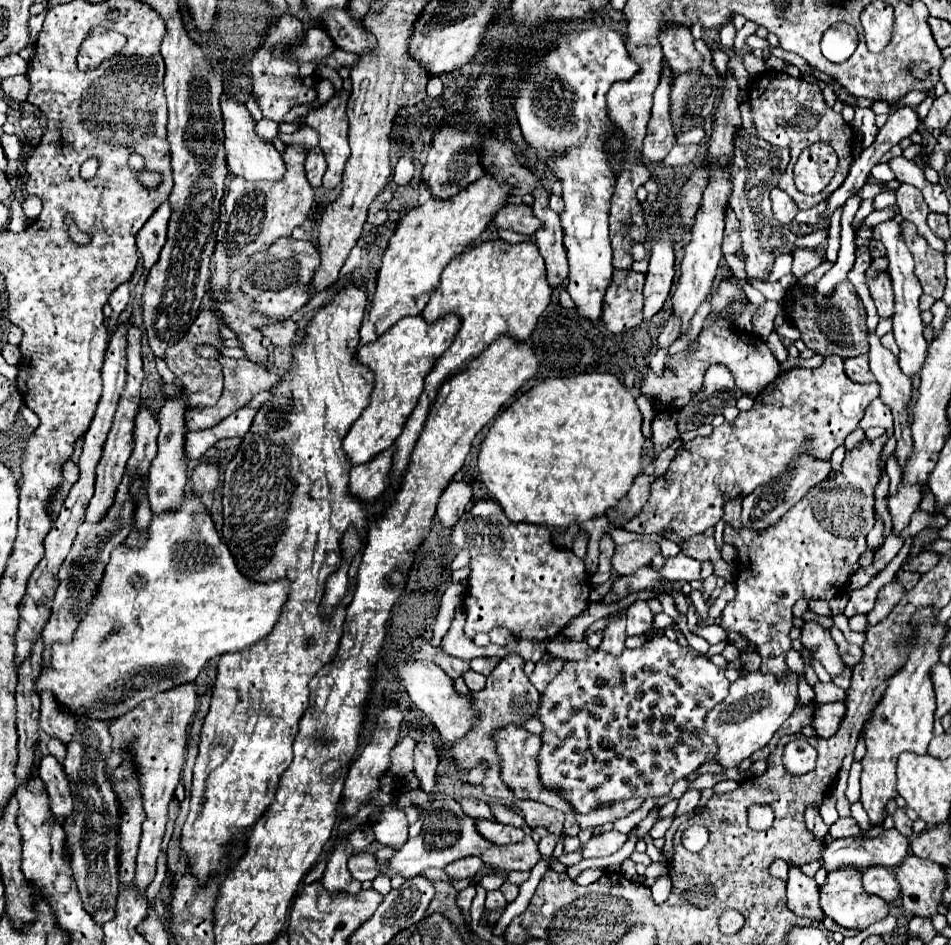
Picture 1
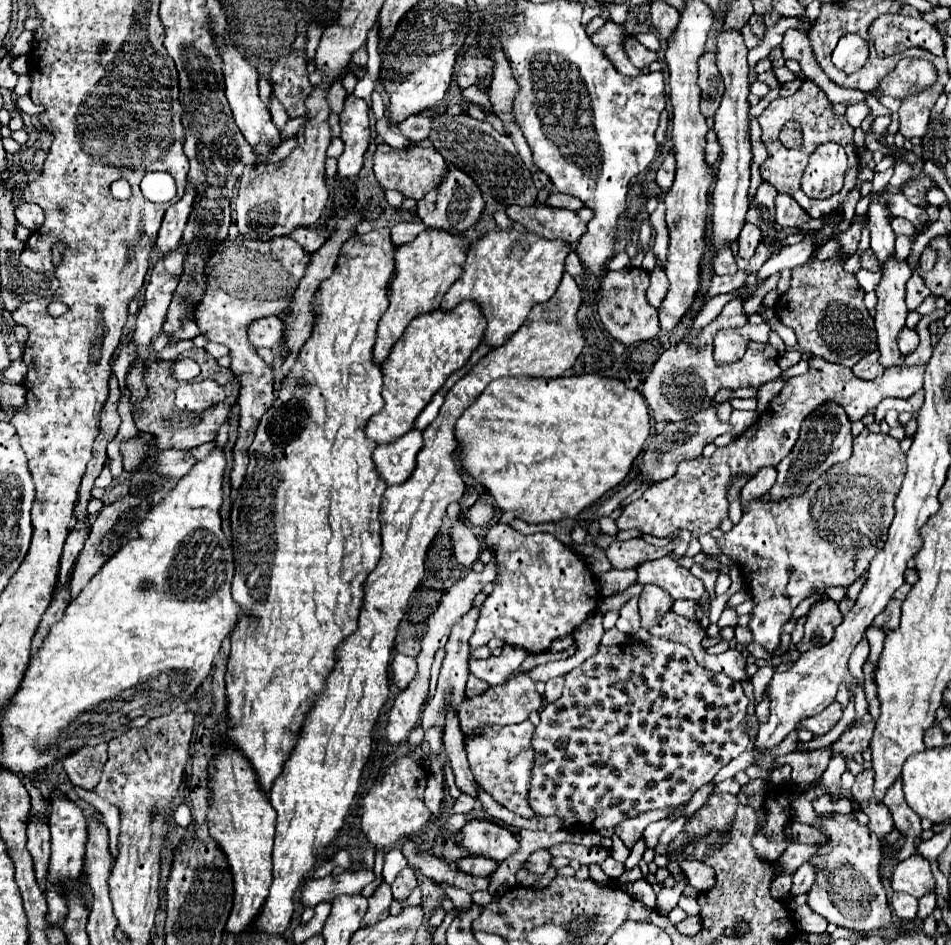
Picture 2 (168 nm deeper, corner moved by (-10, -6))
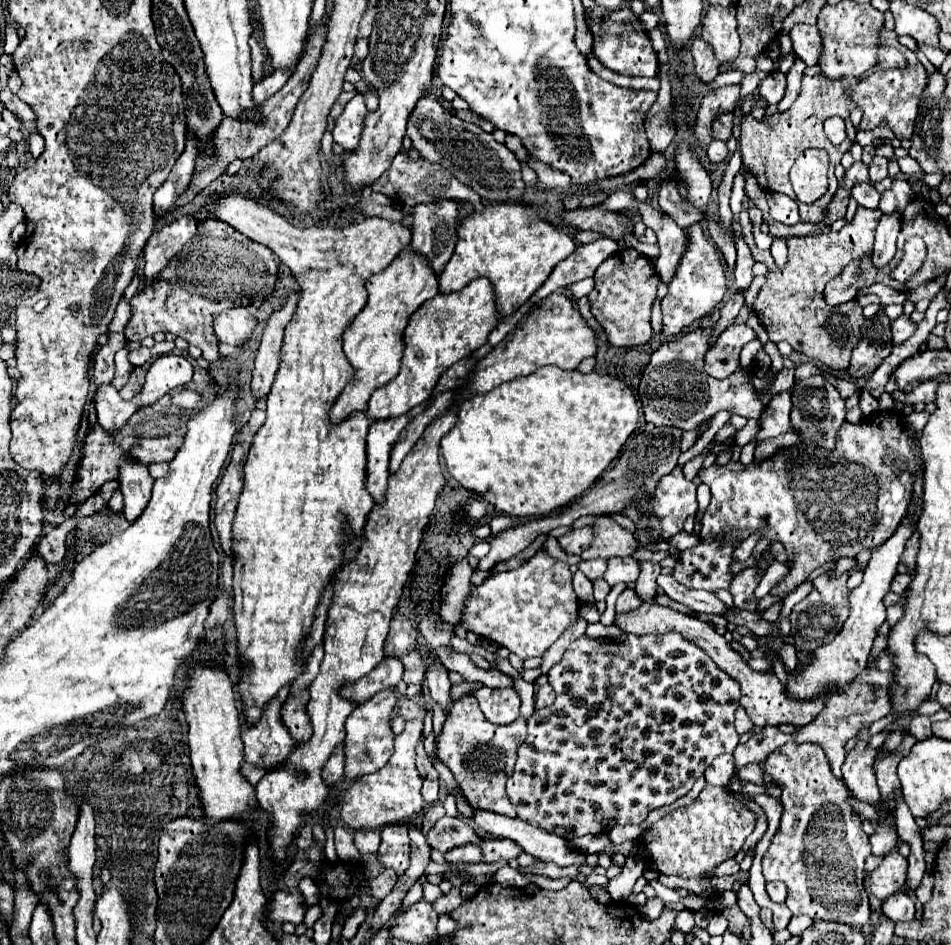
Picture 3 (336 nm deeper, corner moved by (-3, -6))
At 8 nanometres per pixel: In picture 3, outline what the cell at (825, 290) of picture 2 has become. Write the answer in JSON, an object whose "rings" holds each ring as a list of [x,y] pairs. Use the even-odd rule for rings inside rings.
{"rings":[[[745,195],[743,211],[739,213],[743,237],[747,237],[753,259],[769,267],[767,283],[761,287],[759,297],[755,301],[755,313],[759,321],[765,325],[769,333],[769,341],[773,343],[787,341],[797,353],[803,353],[809,359],[833,371],[845,371],[851,359],[851,351],[859,345],[861,329],[867,319],[863,317],[863,309],[855,299],[837,307],[827,305],[823,297],[823,289],[825,283],[835,279],[851,261],[867,257],[871,253],[875,229],[883,213],[879,213],[879,209],[859,207],[855,211],[853,221],[849,221],[841,231],[823,229],[805,237],[789,237],[787,239],[789,259],[787,265],[779,271],[779,269],[771,269],[771,263],[775,263],[771,253],[757,249],[753,243],[753,233],[751,233],[753,225],[749,219],[749,207],[751,207],[751,199]]]}

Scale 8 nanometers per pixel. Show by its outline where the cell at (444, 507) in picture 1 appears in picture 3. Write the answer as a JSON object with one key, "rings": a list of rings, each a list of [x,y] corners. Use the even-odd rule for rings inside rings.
{"rings":[[[467,559],[457,561],[455,565],[451,565],[449,575],[447,575],[447,593],[441,601],[441,609],[439,609],[439,617],[451,625],[453,629],[459,627],[461,619],[463,619],[463,609],[465,609],[465,601],[469,597],[469,579],[473,575],[471,565],[467,563]]]}

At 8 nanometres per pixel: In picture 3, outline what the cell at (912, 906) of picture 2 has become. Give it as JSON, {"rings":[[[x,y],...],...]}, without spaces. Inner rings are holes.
{"rings":[[[895,893],[895,897],[887,897],[887,901],[883,901],[881,913],[891,921],[911,921],[915,917],[915,903],[907,893]]]}

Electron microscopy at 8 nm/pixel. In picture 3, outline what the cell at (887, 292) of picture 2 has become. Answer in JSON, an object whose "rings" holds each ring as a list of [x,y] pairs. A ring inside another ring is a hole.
{"rings":[[[891,215],[891,217],[881,217],[875,233],[875,247],[871,253],[871,261],[877,269],[883,269],[889,265],[889,261],[895,257],[895,243],[897,235],[901,231],[901,217]]]}

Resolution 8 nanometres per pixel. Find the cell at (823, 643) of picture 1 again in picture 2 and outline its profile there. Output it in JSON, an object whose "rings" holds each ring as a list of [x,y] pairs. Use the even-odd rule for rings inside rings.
{"rings":[[[822,595],[806,615],[806,635],[796,649],[800,653],[808,651],[810,647],[824,645],[834,637],[834,629],[842,623],[844,615],[838,609],[838,603],[832,601],[828,595]]]}

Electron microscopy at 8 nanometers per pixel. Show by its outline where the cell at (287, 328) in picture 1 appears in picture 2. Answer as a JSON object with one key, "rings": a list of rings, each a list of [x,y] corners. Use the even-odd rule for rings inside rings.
{"rings":[[[262,317],[248,325],[248,341],[254,347],[278,349],[284,341],[284,325],[278,317]]]}

